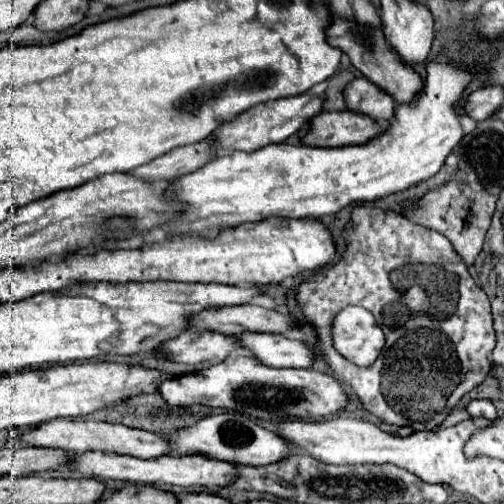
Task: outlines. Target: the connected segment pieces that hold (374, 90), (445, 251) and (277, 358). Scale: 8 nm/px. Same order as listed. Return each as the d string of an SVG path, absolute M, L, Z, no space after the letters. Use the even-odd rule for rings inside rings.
M356 77L344 89L344 97L350 111L370 115L372 119L378 119L378 123L386 125L394 117L396 109L394 97L364 77Z
M356 205L342 237L346 241L342 259L330 267L310 273L308 279L298 285L296 293L296 305L304 313L304 321L312 325L318 335L316 347L336 377L354 389L368 413L390 425L410 427L414 431L436 431L460 399L478 387L492 371L492 349L496 347L496 337L492 329L490 301L474 283L464 259L442 233L416 225L400 213ZM398 289L408 291L398 295ZM348 305L370 309L386 335L386 345L370 367L352 365L332 347L330 317Z
M240 333L238 343L268 367L312 367L312 351L302 341L286 339L278 333Z

